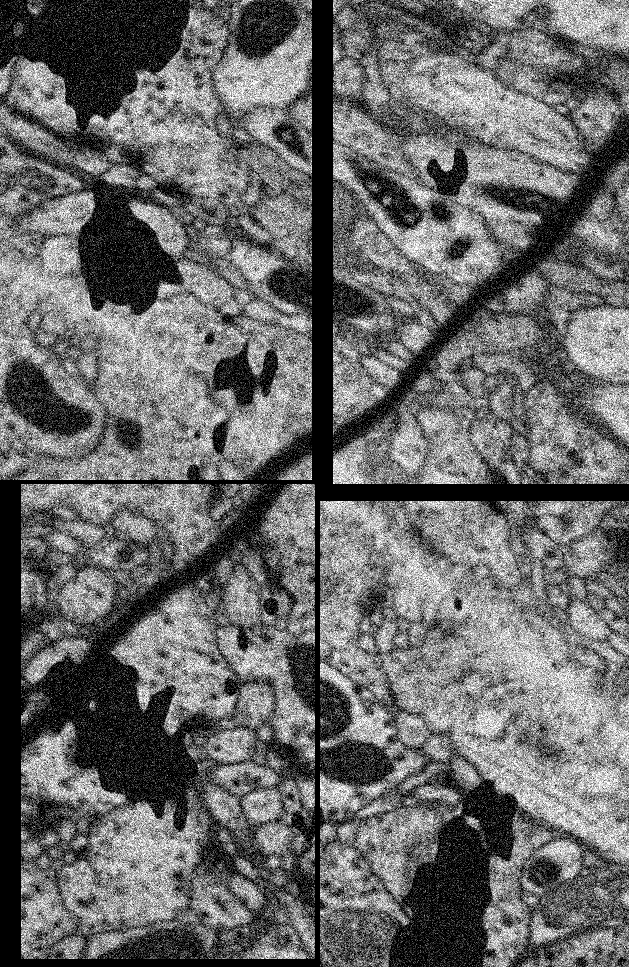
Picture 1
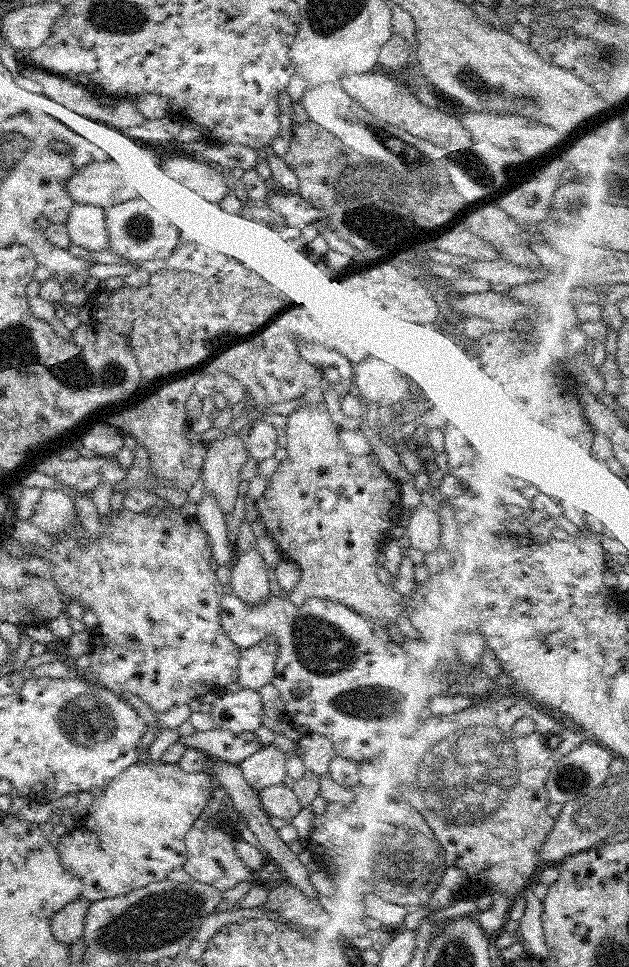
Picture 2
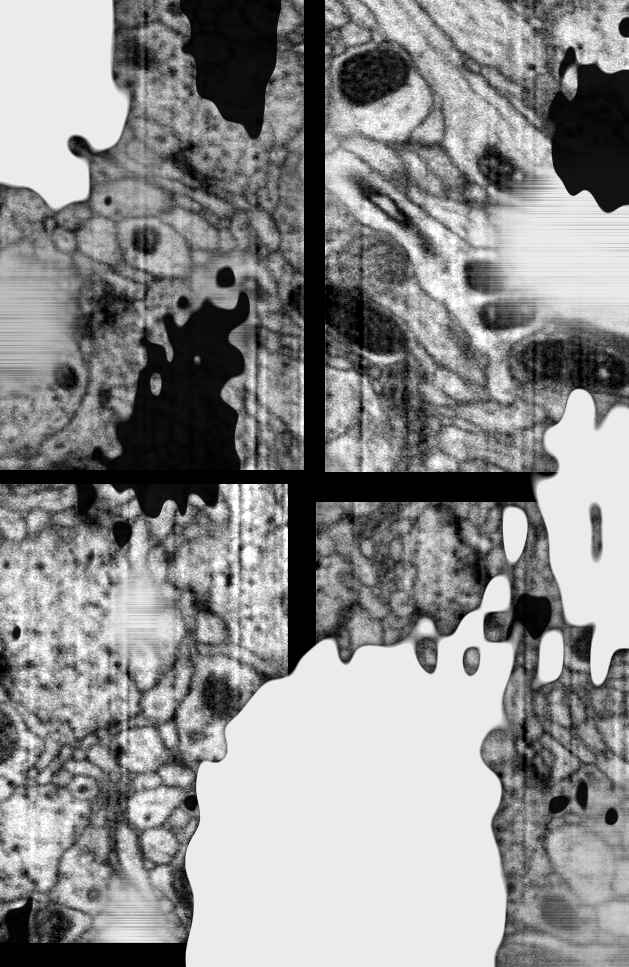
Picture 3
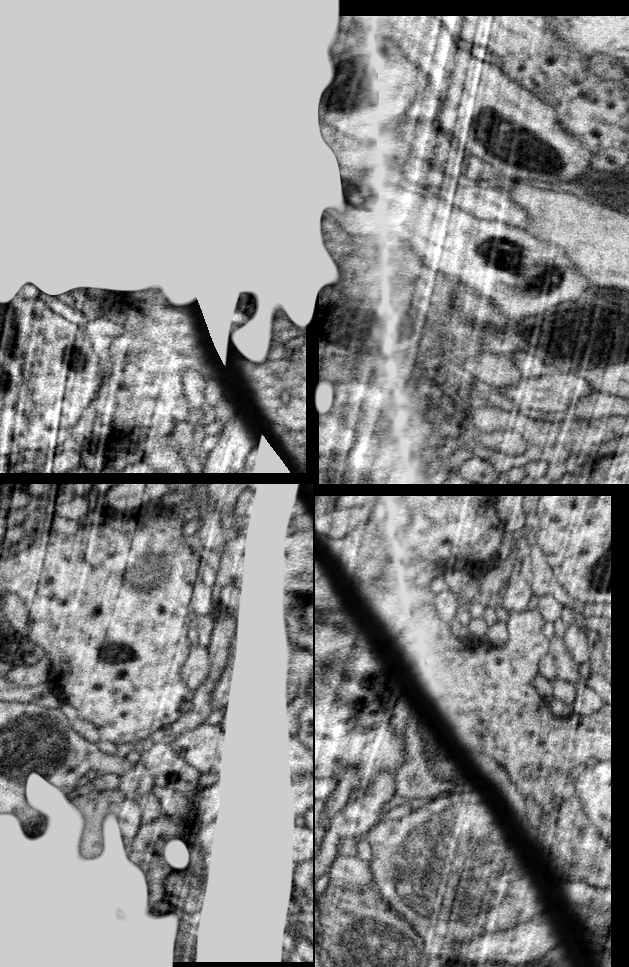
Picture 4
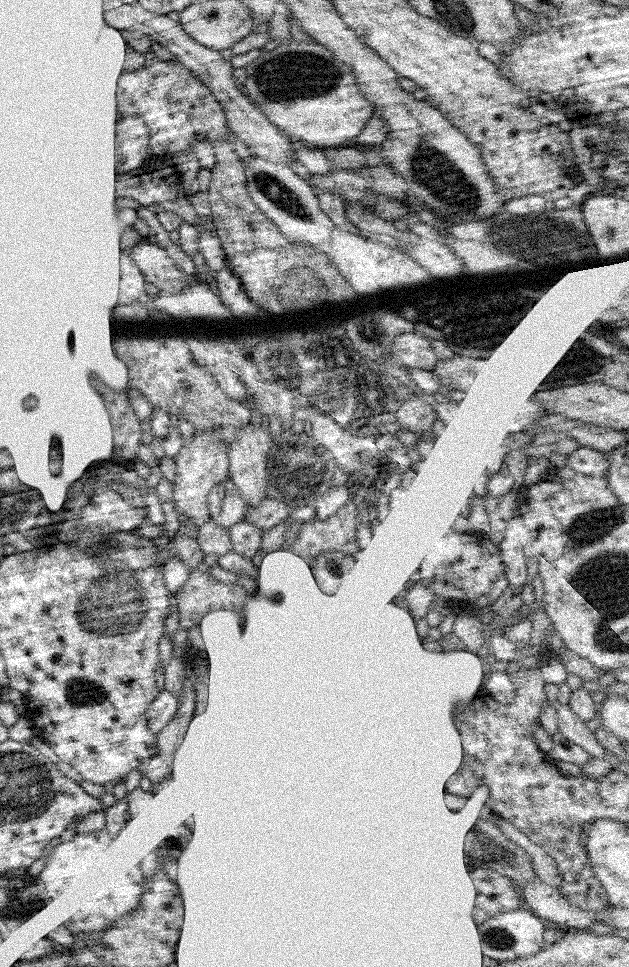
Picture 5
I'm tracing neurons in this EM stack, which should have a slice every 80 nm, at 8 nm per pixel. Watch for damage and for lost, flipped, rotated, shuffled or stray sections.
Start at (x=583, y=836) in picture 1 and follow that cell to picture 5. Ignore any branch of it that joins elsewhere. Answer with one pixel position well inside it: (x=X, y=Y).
(x=482, y=751)

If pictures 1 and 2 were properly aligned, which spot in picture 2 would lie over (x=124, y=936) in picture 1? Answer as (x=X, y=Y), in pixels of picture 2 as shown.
(x=119, y=901)

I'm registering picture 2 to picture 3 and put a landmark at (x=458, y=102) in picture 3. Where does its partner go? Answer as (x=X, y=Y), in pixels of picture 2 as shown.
(x=425, y=14)

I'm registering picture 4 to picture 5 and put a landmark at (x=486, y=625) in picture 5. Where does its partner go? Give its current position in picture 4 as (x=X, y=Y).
(x=483, y=577)

